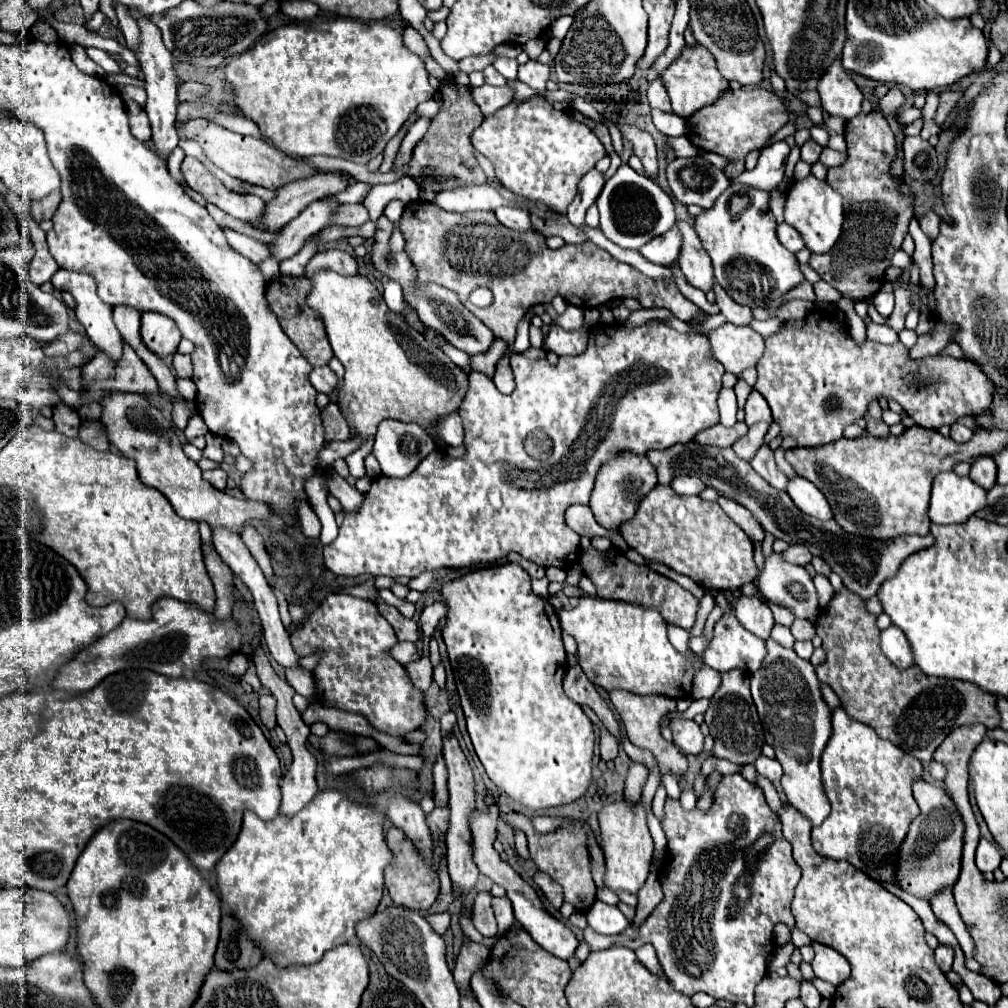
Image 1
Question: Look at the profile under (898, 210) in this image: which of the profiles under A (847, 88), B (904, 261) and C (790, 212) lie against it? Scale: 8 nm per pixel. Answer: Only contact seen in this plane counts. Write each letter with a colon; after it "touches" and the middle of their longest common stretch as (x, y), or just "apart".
A: touches (854, 117)
B: touches (892, 255)
C: touches (844, 218)

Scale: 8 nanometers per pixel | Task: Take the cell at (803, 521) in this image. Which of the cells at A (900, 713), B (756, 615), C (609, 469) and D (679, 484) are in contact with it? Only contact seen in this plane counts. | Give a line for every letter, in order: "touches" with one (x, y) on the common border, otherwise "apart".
A: touches (854, 593)
B: apart
C: touches (654, 466)
D: touches (690, 475)

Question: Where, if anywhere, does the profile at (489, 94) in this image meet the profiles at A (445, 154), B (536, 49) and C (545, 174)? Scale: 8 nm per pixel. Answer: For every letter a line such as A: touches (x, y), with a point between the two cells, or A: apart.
A: touches (476, 104)
B: apart
C: touches (499, 109)

